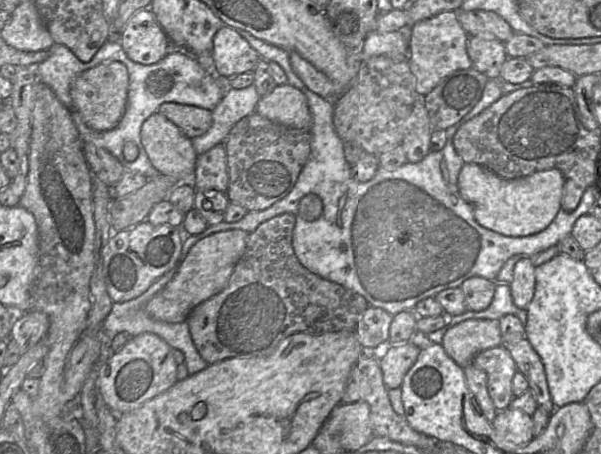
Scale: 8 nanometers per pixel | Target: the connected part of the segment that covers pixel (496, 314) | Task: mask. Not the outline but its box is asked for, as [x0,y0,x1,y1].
[447,283,527,329]

